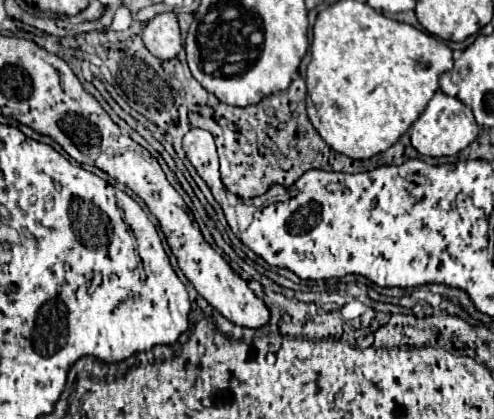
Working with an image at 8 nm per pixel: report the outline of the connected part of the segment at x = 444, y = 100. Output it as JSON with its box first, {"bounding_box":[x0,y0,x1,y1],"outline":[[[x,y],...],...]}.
{"bounding_box":[410,90,478,156],"outline":[[[436,90],[434,98],[428,102],[424,114],[412,124],[410,128],[410,138],[412,138],[412,146],[424,154],[424,156],[454,156],[460,150],[464,150],[470,142],[474,142],[474,138],[478,136],[478,126],[476,120],[472,118],[472,112],[458,100],[452,98],[448,94],[444,94],[442,90]]]}

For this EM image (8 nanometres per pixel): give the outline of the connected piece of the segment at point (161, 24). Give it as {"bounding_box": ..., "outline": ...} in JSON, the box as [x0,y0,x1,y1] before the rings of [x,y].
{"bounding_box":[142,14,182,60],"outline":[[[158,14],[142,32],[144,46],[160,60],[172,60],[182,50],[182,38],[176,14]]]}

